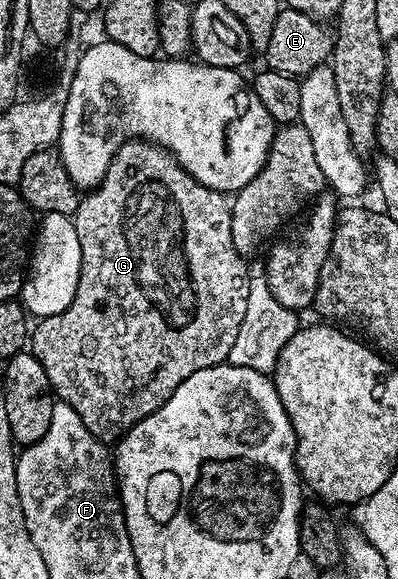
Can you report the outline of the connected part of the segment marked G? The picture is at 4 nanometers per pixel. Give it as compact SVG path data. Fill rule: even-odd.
M148 140L124 142L119 152L115 152L103 180L78 201L77 212L72 215L72 220L75 232L79 232L79 248L83 252L79 288L75 288L75 300L71 300L66 310L55 316L42 318L32 327L31 352L39 360L39 364L43 364L43 372L47 372L47 380L54 395L75 408L75 412L79 412L79 420L83 420L86 428L101 439L102 443L109 444L120 439L136 422L151 416L151 412L158 410L173 395L175 388L179 388L179 384L187 380L187 376L192 376L203 368L222 365L228 359L231 348L235 345L235 336L239 336L239 324L243 324L243 316L247 312L247 296L251 292L246 259L231 240L232 215L230 199L222 191L199 184L199 180L192 178L173 159L172 154Z

